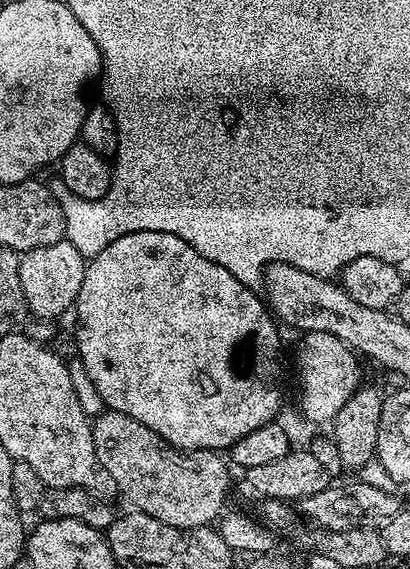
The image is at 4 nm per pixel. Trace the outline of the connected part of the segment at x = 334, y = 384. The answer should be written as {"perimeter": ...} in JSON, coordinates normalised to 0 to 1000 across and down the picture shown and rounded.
{"perimeter":[[[746,582],[727,594],[717,634],[732,680],[732,722],[761,743],[805,743],[880,678],[876,629],[844,603],[795,582]]]}

